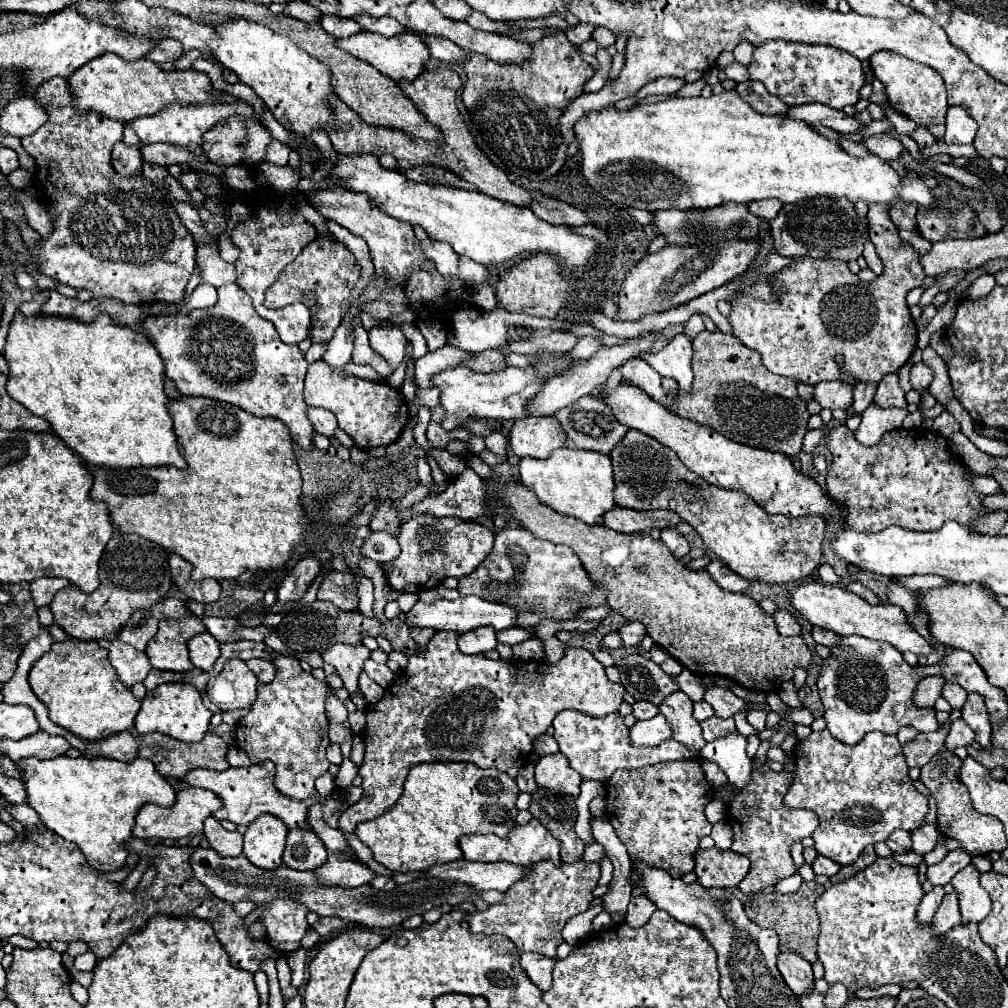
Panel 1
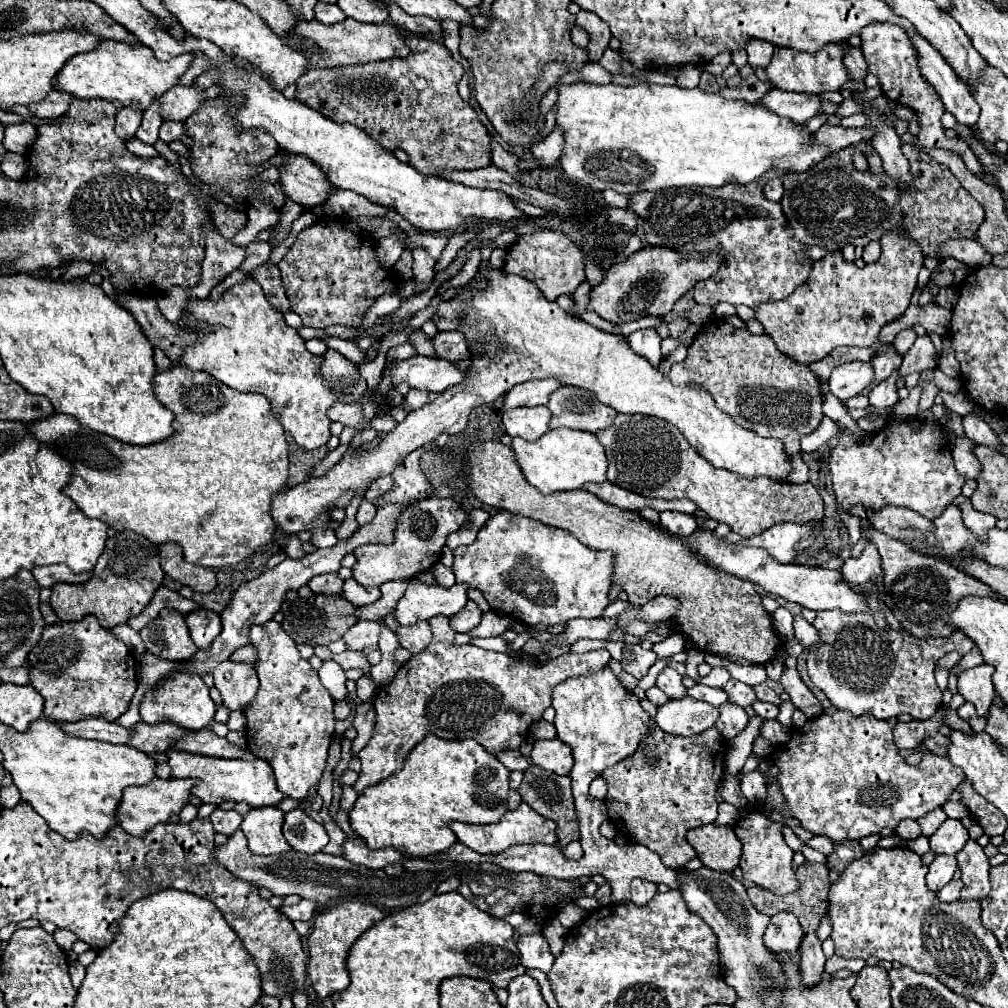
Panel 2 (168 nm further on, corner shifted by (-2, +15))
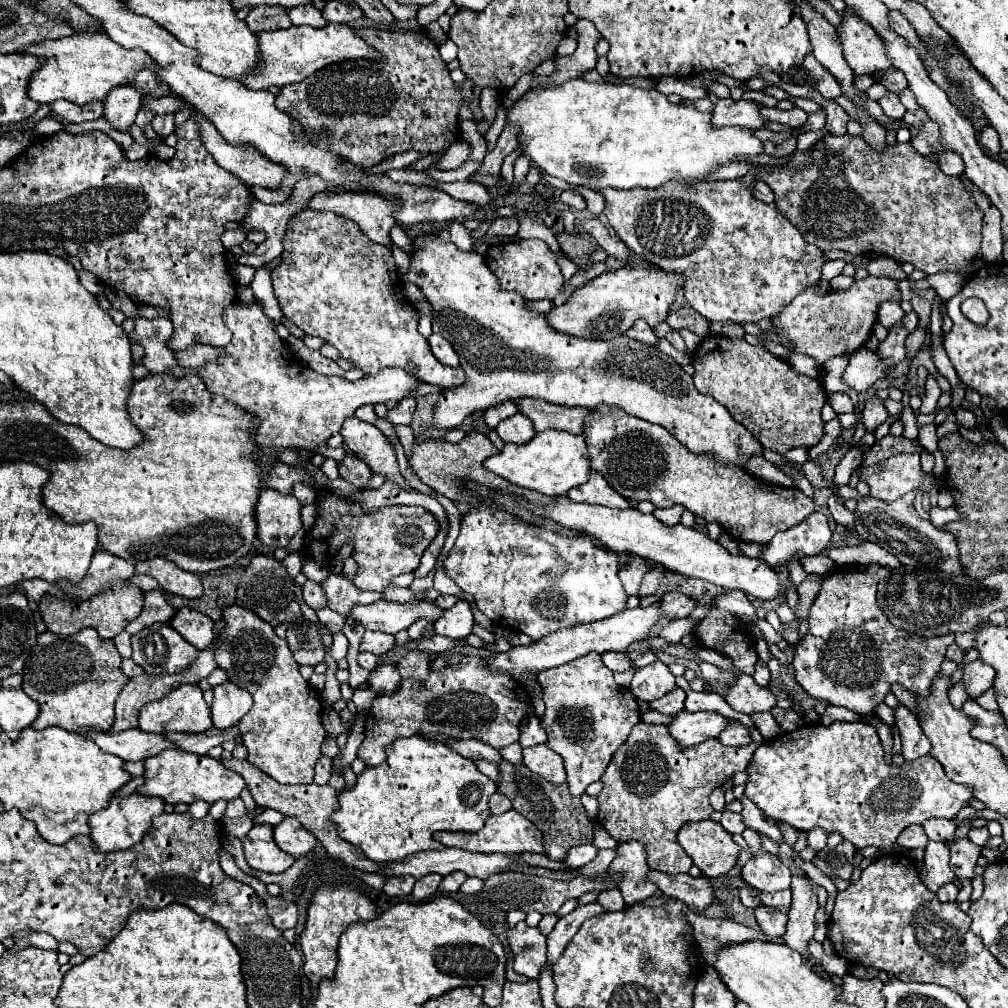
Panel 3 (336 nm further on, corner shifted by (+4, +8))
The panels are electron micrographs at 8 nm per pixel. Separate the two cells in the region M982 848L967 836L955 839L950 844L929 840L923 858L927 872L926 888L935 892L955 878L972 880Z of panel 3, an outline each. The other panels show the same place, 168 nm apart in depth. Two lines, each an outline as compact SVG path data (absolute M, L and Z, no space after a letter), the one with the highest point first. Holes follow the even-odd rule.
M967 836L955 839L949 844L951 853L949 867L952 868L955 878L972 880L982 848L972 843Z
M931 841L924 848L923 865L927 872L925 877L926 888L937 891L944 883L955 879L952 868L949 867L951 853L947 842Z

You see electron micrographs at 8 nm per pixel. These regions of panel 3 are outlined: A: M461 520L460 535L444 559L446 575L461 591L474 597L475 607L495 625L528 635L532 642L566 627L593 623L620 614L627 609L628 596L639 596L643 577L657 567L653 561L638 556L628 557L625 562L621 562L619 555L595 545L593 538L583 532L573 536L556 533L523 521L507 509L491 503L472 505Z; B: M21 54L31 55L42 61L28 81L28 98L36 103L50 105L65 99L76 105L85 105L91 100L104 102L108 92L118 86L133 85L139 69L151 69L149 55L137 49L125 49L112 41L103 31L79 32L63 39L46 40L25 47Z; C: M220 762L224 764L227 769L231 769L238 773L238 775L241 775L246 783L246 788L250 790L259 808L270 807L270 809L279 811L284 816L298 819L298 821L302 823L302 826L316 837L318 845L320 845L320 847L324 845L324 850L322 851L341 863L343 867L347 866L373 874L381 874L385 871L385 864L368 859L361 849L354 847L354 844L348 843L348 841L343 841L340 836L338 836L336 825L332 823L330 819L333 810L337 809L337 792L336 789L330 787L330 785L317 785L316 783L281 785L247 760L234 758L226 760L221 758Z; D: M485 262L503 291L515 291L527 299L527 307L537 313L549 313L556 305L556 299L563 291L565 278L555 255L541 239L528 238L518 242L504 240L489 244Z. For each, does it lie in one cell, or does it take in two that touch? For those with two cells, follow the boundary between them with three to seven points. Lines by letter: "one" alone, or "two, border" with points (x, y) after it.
A: two, border (621, 562), (617, 576), (623, 590), (628, 595)
B: one
C: one
D: two, border (527, 301), (544, 298), (555, 301)

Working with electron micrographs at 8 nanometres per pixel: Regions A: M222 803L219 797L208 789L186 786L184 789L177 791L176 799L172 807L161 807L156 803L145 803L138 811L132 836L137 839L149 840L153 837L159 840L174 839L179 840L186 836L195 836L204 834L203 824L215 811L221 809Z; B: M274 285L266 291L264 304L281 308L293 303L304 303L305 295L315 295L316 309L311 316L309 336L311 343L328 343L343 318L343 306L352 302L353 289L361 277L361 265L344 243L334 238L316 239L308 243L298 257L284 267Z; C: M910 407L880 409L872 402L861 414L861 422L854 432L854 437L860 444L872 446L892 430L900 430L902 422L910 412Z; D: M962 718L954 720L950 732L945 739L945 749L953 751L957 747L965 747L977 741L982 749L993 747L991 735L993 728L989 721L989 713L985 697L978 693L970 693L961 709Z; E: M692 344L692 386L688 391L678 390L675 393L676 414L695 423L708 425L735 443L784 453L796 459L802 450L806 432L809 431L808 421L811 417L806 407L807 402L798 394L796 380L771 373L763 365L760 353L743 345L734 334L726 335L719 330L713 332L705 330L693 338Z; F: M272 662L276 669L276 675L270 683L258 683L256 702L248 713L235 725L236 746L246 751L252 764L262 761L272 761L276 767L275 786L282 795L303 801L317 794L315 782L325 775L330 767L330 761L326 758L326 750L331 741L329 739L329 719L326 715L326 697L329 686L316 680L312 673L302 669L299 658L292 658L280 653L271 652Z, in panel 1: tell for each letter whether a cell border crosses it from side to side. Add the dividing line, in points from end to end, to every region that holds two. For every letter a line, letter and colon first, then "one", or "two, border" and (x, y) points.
A: one
B: one
C: one
D: two, border (960, 718), (973, 731), (975, 740)
E: one
F: one

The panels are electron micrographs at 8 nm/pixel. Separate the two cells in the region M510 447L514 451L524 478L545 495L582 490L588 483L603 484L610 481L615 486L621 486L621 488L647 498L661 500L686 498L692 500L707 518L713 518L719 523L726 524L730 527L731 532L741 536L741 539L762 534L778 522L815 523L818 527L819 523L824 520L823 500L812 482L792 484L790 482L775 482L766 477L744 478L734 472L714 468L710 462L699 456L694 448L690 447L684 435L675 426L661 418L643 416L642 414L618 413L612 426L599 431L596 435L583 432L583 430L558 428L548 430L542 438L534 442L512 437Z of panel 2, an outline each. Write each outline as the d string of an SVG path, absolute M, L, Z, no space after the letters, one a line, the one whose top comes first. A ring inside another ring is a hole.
M618 413L612 426L596 433L596 438L605 449L608 459L607 481L610 481L611 484L652 499L690 499L707 518L713 518L719 523L726 524L730 527L731 532L741 536L741 539L762 534L778 522L815 523L818 527L819 523L824 520L823 500L812 482L792 484L775 482L766 477L744 478L734 472L714 468L710 462L699 456L694 448L690 447L684 435L675 426L661 418Z
M568 428L551 429L534 442L512 437L510 447L524 478L542 494L577 491L584 489L588 483L607 482L608 459L605 449L596 435L590 432Z

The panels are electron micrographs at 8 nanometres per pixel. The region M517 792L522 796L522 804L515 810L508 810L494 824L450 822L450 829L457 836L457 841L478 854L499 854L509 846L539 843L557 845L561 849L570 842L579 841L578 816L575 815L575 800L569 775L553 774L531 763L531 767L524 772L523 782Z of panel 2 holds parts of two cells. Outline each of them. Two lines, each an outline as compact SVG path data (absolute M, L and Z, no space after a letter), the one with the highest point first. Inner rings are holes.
M531 763L531 767L524 772L523 782L517 792L522 796L522 801L529 804L534 811L557 824L559 849L566 847L570 842L579 841L578 816L575 815L575 800L569 775L553 774Z
M522 802L519 808L508 810L498 822L494 824L479 825L465 822L450 822L450 829L457 836L457 841L471 848L478 854L499 854L509 846L526 844L557 845L557 824L553 820L544 818L534 811L529 804Z

